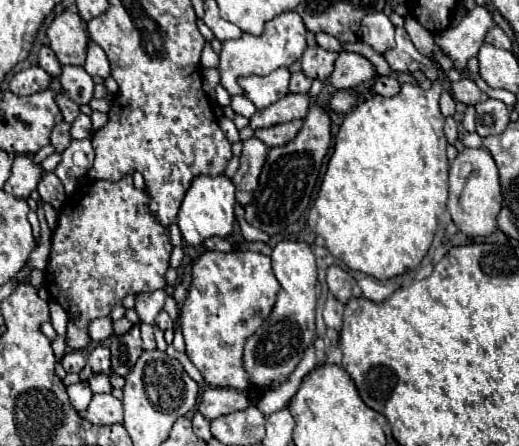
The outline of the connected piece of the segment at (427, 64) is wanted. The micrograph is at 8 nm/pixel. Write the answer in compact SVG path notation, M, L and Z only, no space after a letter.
M403 27L395 29L395 41L397 41L397 47L393 51L389 51L389 55L385 55L385 61L391 65L391 69L395 73L429 71L431 67L435 69L433 61L415 49L415 45L411 43L411 39Z

